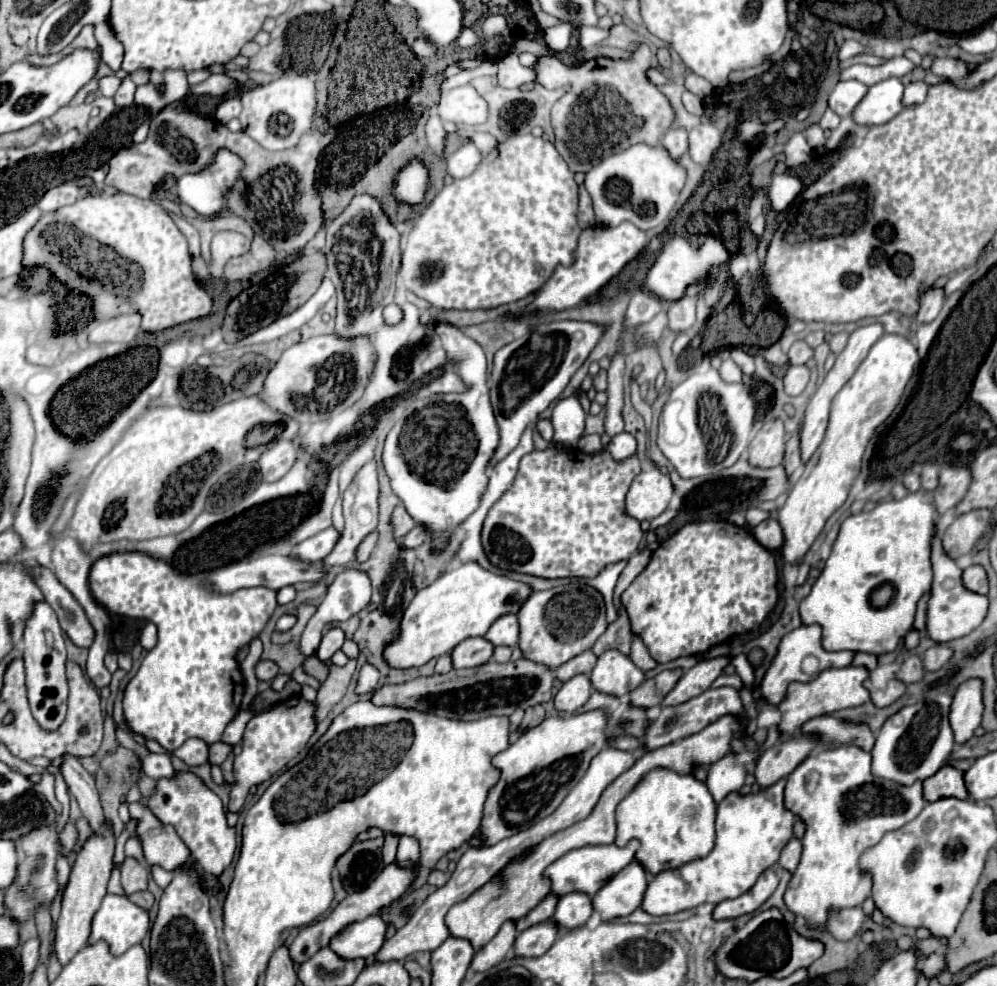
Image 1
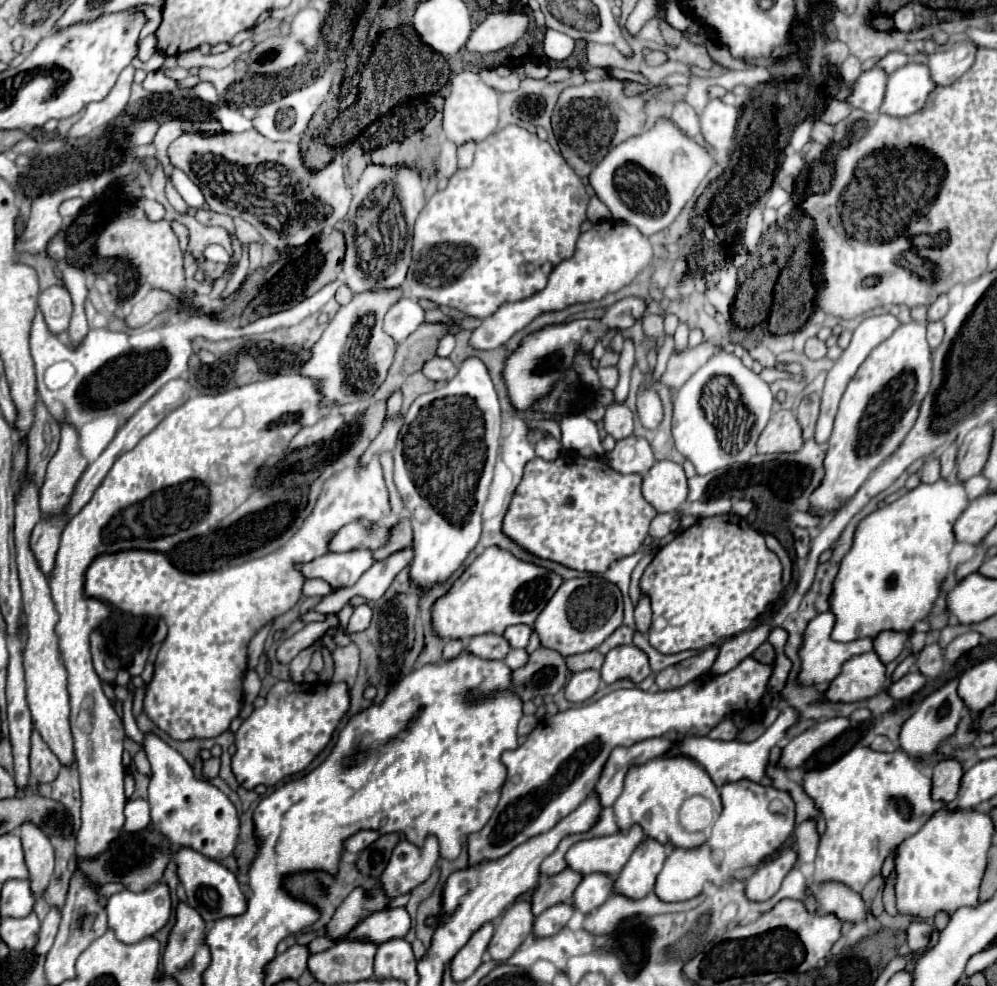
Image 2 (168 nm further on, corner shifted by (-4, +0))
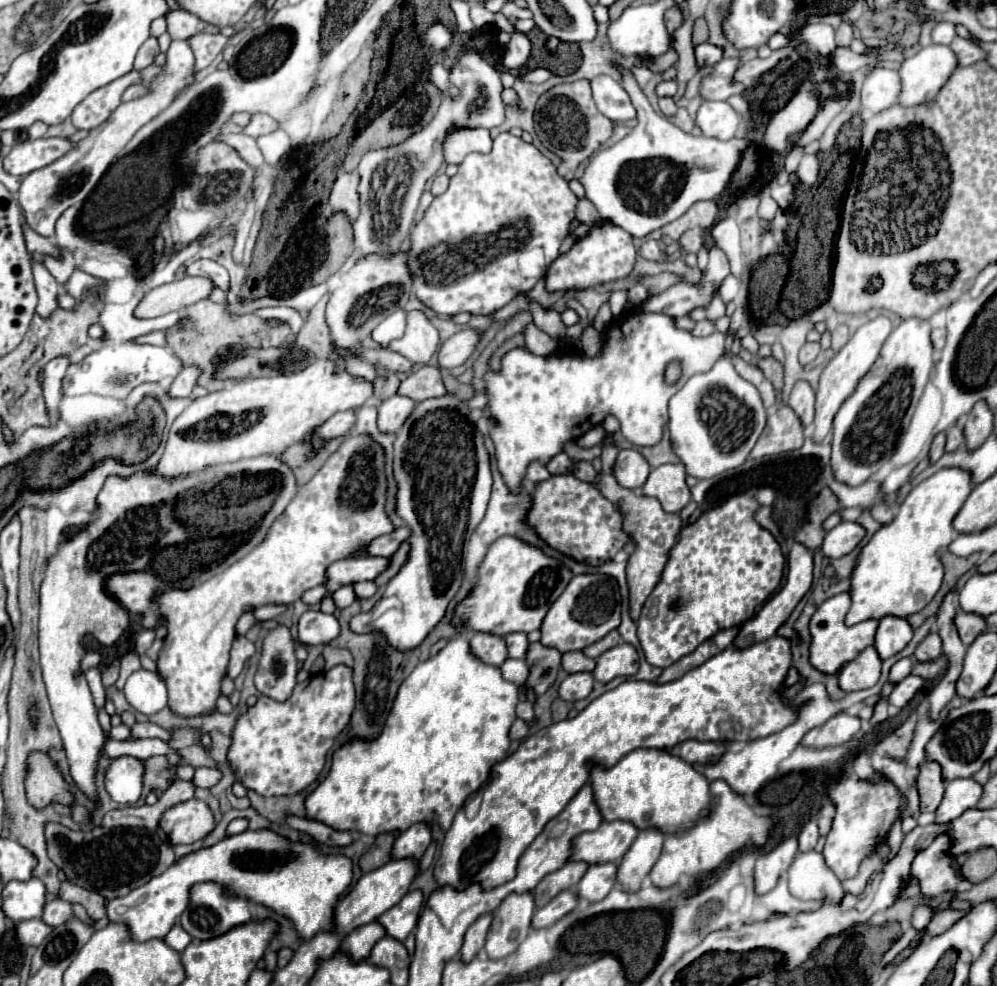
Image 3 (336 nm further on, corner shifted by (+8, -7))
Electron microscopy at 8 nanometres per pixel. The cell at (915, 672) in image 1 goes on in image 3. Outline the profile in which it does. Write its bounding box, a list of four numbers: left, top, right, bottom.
[914,633,942,663]

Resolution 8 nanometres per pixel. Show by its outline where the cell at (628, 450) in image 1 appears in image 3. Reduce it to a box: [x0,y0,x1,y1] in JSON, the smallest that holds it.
[612,449,650,489]

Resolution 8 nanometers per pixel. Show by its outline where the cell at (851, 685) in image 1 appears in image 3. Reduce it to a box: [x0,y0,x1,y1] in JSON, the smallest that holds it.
[838,645,882,693]

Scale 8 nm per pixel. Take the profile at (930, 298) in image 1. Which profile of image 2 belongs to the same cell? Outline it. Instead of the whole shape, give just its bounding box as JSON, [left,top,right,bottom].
[928,322,944,350]

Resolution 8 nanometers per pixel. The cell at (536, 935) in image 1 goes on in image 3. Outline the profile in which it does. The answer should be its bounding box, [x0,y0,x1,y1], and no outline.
[532,891,578,929]

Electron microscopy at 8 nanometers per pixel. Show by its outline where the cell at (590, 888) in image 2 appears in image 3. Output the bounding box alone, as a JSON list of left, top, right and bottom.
[576,863,616,903]

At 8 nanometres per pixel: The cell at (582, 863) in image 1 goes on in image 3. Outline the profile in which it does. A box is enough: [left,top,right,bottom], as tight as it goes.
[570,821,638,865]

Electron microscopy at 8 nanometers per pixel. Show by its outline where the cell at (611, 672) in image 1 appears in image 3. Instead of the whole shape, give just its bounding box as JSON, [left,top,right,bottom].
[592,643,638,683]

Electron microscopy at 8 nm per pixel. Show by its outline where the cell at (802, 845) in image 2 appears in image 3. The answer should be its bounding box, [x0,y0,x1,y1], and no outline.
[798,819,818,851]

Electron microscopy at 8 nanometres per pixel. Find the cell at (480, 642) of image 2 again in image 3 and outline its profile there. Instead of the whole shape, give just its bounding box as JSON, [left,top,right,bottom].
[470,633,506,665]

